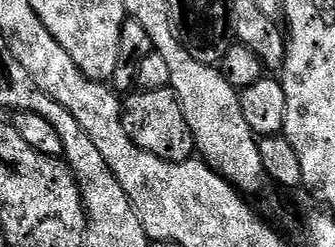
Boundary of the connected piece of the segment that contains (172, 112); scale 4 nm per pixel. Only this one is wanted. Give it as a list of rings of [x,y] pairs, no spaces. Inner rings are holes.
[[[170,87],[131,91],[122,100],[122,125],[128,138],[132,138],[132,142],[136,142],[140,150],[156,154],[156,158],[164,162],[179,164],[195,155],[196,149],[188,118],[184,118],[184,110],[180,110],[180,102]]]

